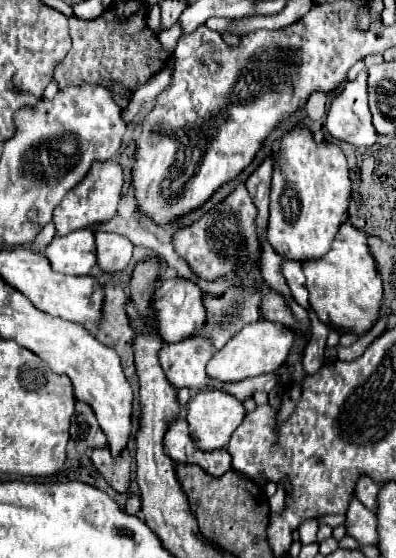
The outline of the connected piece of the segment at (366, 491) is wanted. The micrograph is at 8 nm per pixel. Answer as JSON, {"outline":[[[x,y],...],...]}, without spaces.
{"outline":[[[359,476],[357,486],[355,486],[355,494],[357,498],[369,508],[372,512],[377,510],[377,492],[379,492],[379,484],[375,484],[369,476]]]}

